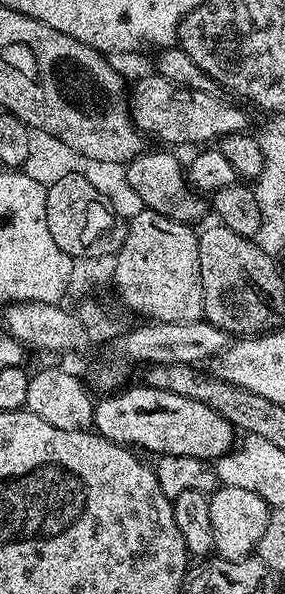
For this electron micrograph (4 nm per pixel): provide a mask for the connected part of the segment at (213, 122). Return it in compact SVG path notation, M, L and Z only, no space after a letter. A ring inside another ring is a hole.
M152 74L152 76L147 76L143 81L140 82L139 85L134 85L133 88L133 97L130 99L131 111L132 111L132 119L134 120L136 127L143 133L145 133L148 137L156 136L159 140L164 140L164 145L167 146L175 146L171 144L203 144L199 146L207 146L210 142L218 142L223 136L238 136L240 134L246 133L248 131L247 128L247 116L242 112L241 109L238 108L235 104L230 104L227 100L222 100L222 95L219 94L205 94L201 90L189 90L188 88L182 88L181 86L177 86L173 82L169 82L165 77L160 76L158 74Z

